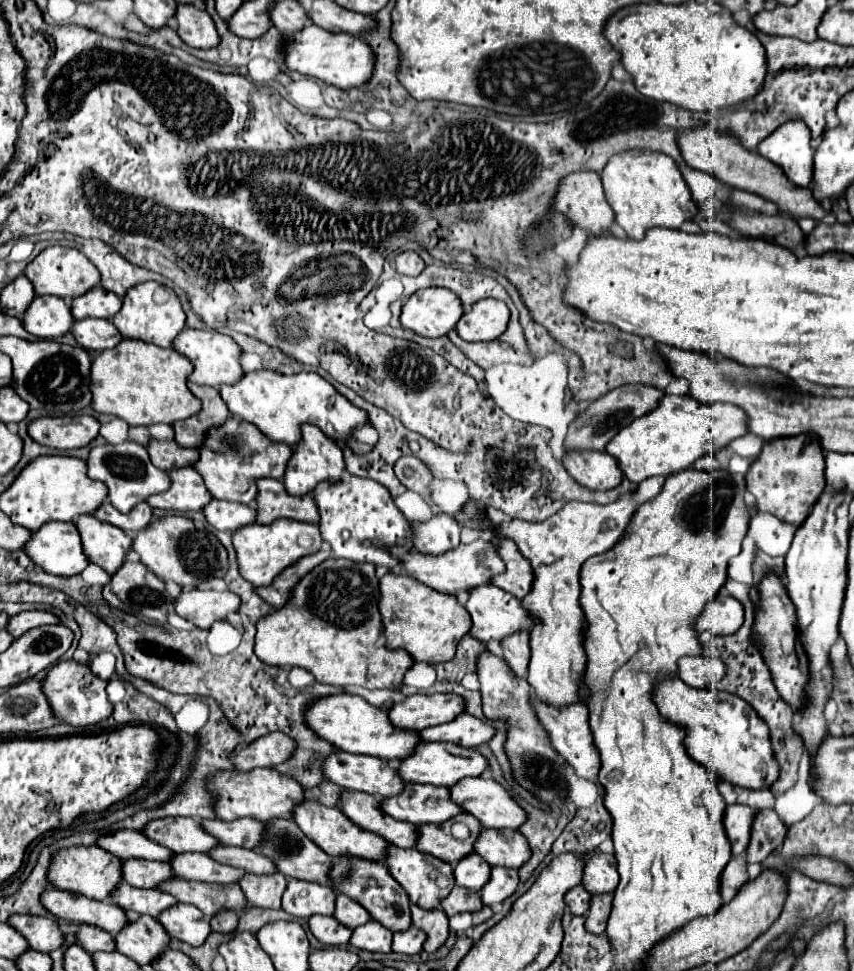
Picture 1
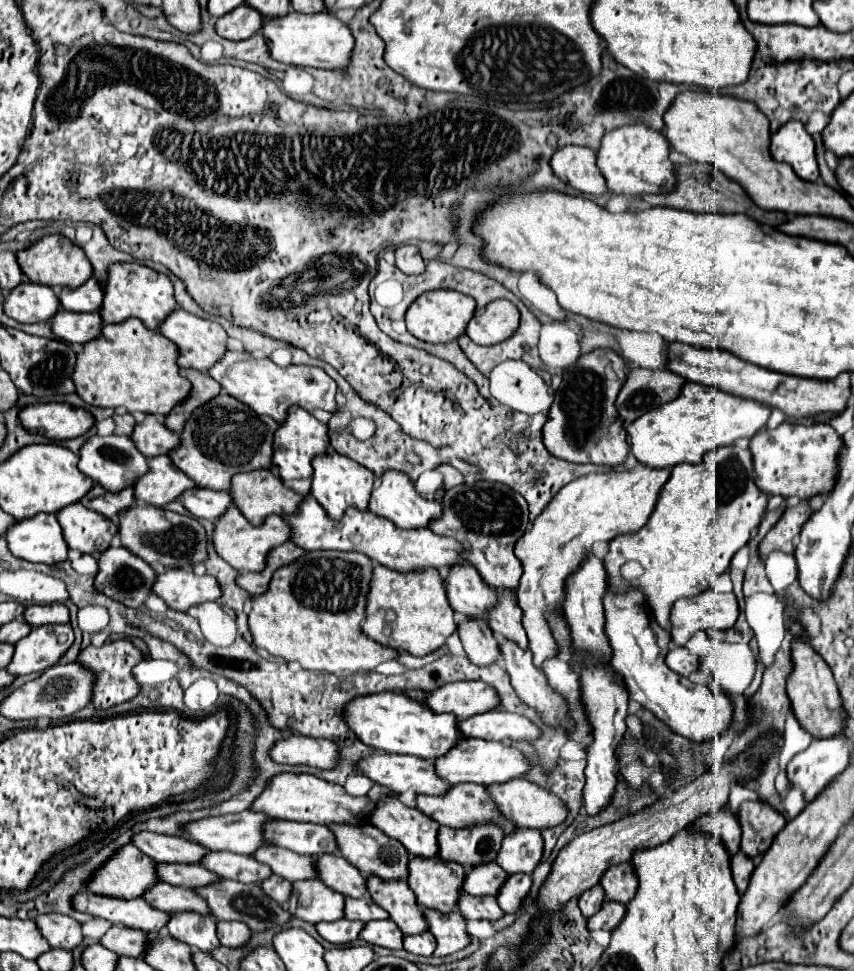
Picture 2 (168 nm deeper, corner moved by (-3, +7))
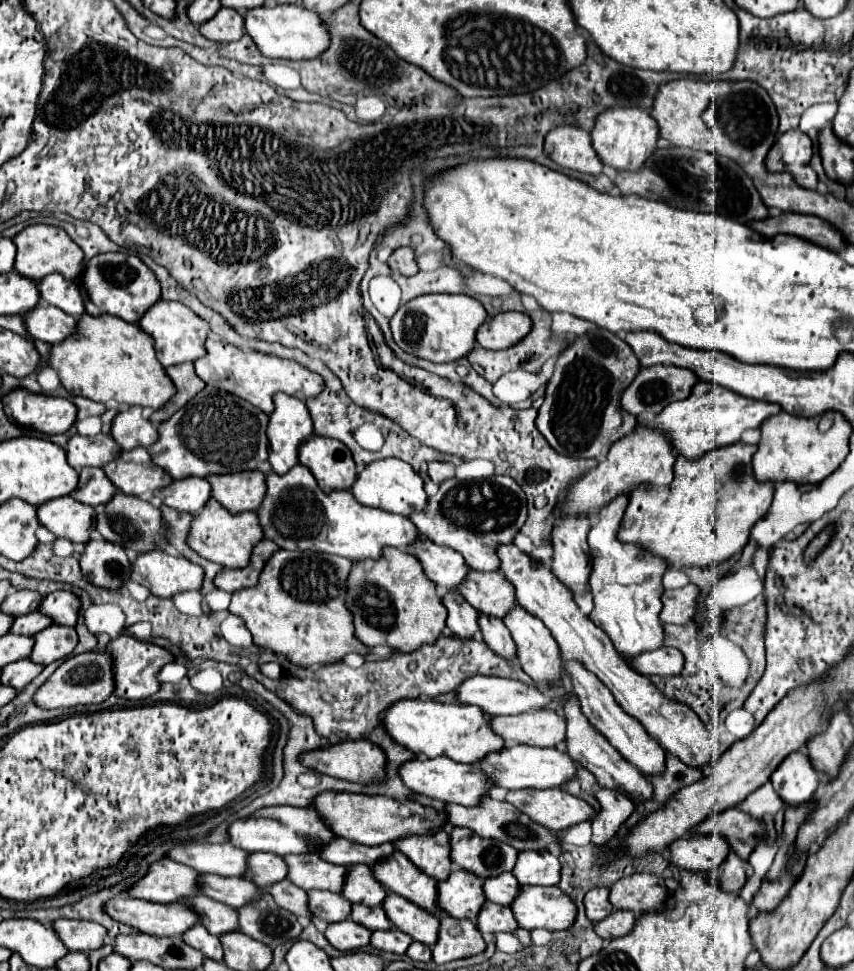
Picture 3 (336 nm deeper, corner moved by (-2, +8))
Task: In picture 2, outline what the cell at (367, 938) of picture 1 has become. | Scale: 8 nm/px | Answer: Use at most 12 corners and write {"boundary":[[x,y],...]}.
{"boundary":[[392,920],[364,926],[360,938],[372,946],[400,950],[404,934]]}

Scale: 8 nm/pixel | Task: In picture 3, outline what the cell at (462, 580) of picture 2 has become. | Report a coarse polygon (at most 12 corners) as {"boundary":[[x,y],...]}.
{"boundary":[[423,539],[413,545],[425,575],[457,591],[469,565],[457,551]]}

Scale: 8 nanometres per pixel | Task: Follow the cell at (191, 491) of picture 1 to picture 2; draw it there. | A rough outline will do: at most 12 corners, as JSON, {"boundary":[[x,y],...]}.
{"boundary":[[168,456],[148,458],[134,496],[152,506],[196,484]]}

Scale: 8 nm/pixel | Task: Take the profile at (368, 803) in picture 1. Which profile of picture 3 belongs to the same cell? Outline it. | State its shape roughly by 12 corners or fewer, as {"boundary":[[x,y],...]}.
{"boundary":[[409,835],[393,847],[437,881],[451,873],[449,835]]}

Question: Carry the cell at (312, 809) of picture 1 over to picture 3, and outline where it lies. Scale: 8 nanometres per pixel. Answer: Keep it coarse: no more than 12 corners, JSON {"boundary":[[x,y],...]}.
{"boundary":[[401,851],[371,867],[385,889],[437,913],[437,881]]}

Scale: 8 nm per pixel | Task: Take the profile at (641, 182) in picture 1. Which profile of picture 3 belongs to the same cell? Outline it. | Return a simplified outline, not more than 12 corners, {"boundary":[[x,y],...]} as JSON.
{"boundary":[[609,109],[591,141],[601,163],[639,171],[657,151],[647,111]]}

